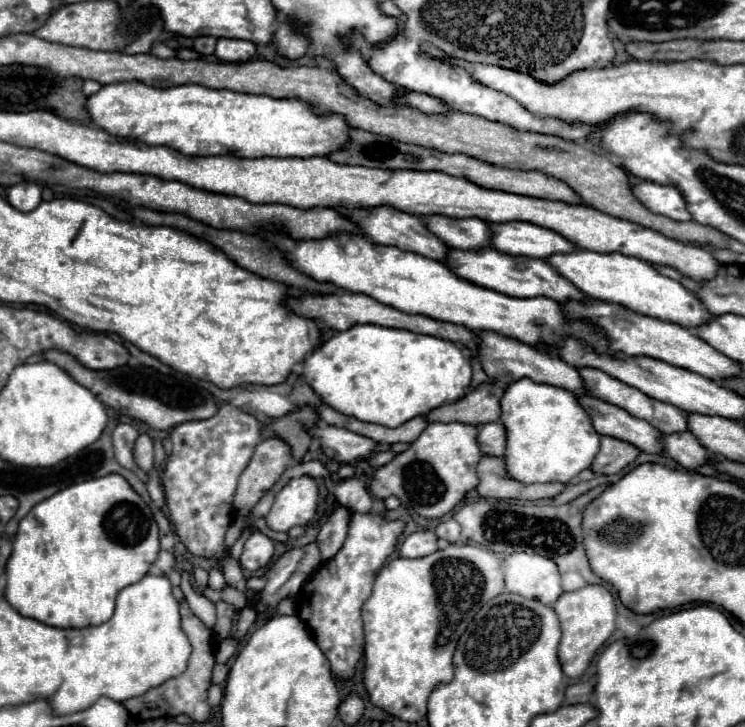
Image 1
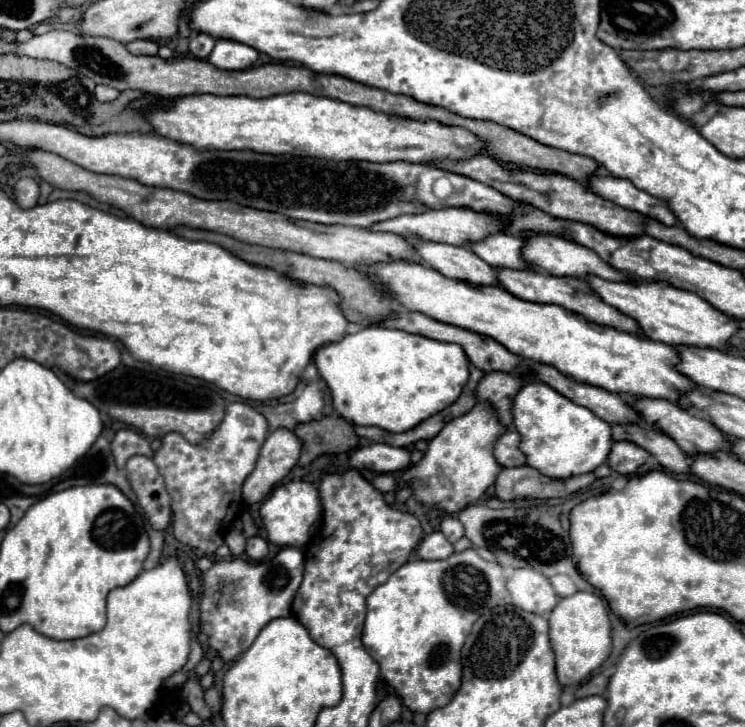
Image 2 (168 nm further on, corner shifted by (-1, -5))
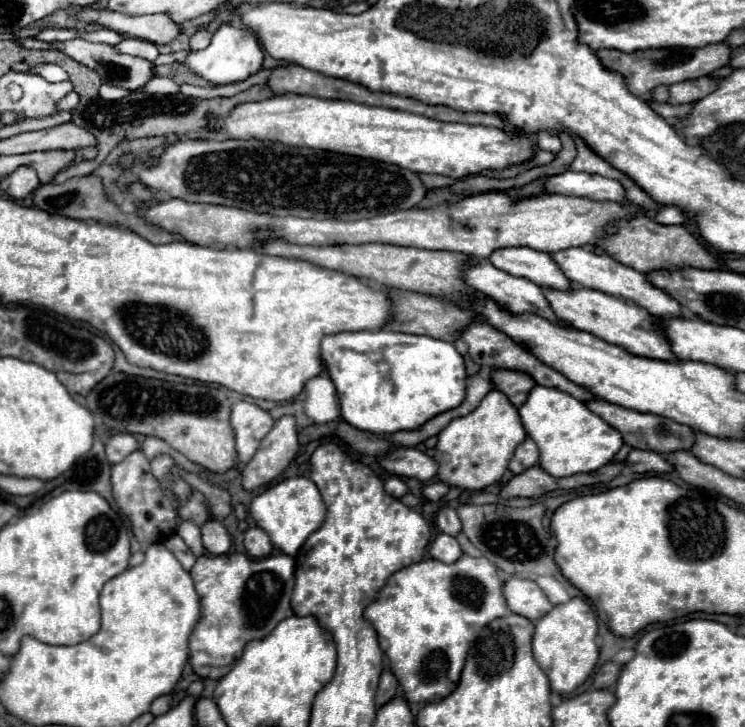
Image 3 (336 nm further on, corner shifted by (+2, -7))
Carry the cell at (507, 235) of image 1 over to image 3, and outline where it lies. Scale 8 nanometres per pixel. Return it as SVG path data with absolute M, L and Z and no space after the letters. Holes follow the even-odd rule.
M565 248L559 252L553 252L551 258L557 262L557 266L561 268L561 272L569 278L569 282L585 286L585 288L593 288L611 296L621 296L625 300L631 300L635 304L639 304L641 308L645 308L649 314L653 316L661 316L661 318L673 318L681 314L681 304L677 304L677 300L673 300L671 296L667 296L663 290L653 288L645 276L617 260L613 260L607 254L595 254L593 250L585 250L585 248Z

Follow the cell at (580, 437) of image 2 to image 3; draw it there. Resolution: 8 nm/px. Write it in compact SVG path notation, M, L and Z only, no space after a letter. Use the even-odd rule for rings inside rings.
M535 386L527 396L527 402L519 408L519 416L521 416L521 424L523 424L525 432L527 432L527 436L539 448L539 466L545 472L549 472L551 476L557 476L557 478L599 470L601 466L611 462L611 458L623 446L623 438L613 426L609 426L605 420L601 420L597 414L593 414L581 400L575 400L573 396L569 396L569 394L565 394L565 392L557 390L557 388Z

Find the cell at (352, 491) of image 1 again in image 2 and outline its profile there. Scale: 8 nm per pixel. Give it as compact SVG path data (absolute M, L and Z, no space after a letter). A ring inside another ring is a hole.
M378 474L374 480L372 480L372 484L378 488L378 490L382 490L382 492L392 492L392 490L396 490L396 478L392 476L392 474Z

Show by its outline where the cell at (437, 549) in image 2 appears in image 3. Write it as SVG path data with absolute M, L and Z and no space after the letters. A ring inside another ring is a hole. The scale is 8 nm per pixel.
M439 534L429 546L429 556L435 560L441 560L445 564L455 562L461 554L463 552L461 552L457 540L453 536L447 536L447 534Z

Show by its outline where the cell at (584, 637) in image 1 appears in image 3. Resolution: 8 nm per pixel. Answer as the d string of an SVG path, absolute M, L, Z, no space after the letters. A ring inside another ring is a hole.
M571 598L567 604L557 604L549 614L545 614L535 624L533 656L547 674L551 682L551 690L559 694L567 694L589 678L589 674L593 672L599 660L599 648L595 644L597 632L599 628L597 628L595 612L583 598Z

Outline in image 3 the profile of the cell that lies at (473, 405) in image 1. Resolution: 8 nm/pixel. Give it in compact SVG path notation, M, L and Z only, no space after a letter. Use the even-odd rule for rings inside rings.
M493 370L489 378L493 382L493 388L503 392L515 408L519 408L527 400L529 390L535 386L533 380L529 380L529 376L521 376L521 372Z

